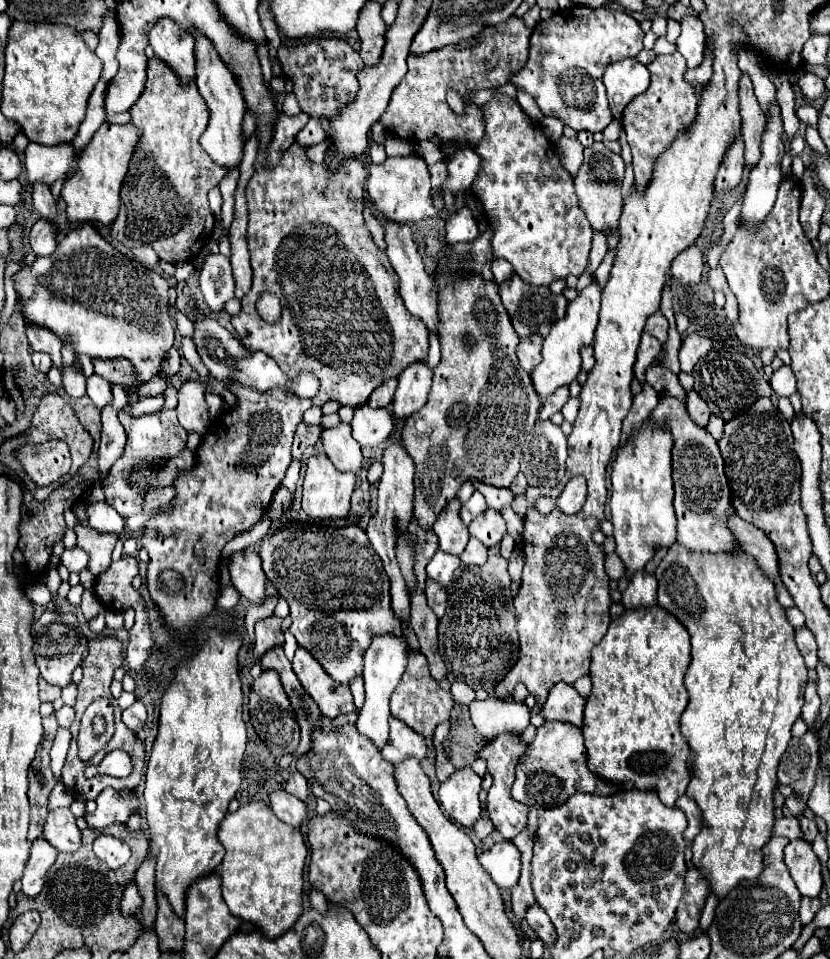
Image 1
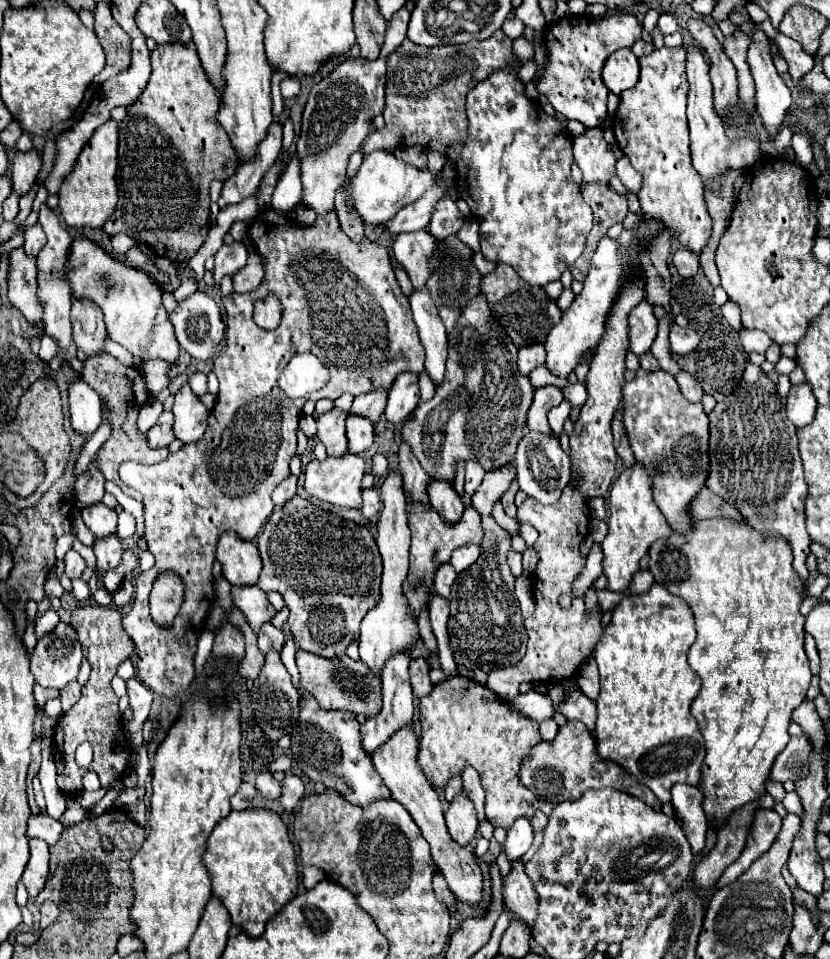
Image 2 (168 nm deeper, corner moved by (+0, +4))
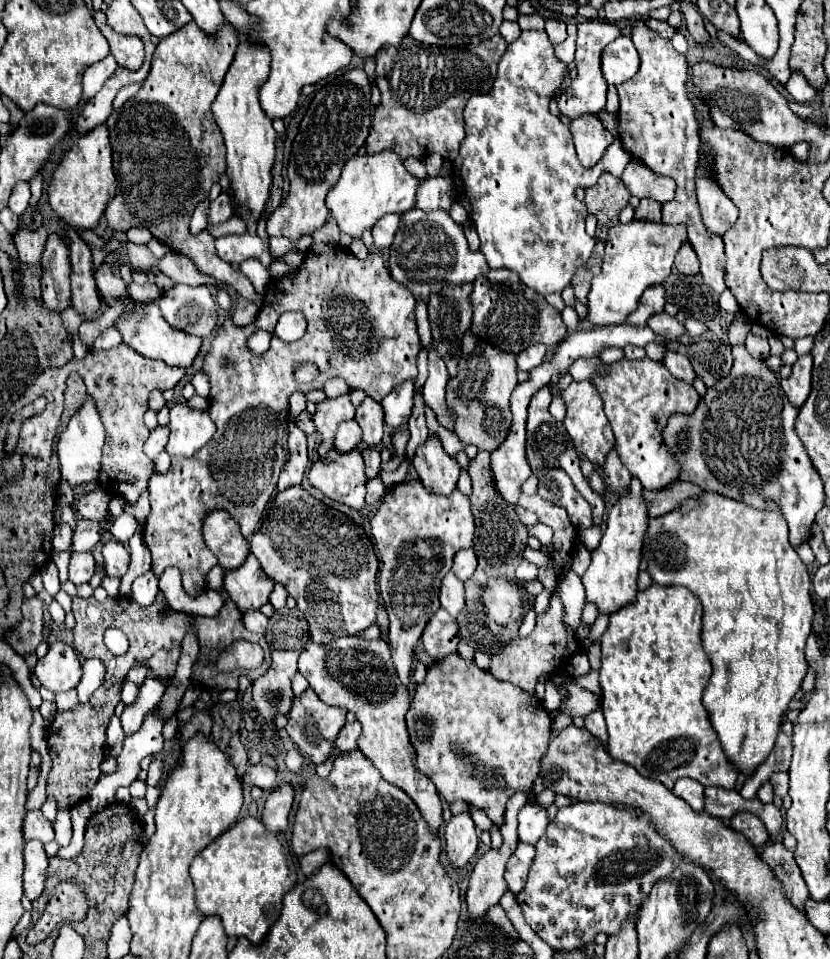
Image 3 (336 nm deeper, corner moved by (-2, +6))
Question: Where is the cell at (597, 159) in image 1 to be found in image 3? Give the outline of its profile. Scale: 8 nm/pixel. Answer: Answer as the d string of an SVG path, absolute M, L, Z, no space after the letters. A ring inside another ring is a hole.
M587 116L575 118L571 122L571 134L577 158L585 168L593 168L615 140L615 136L599 122L599 118L587 118Z

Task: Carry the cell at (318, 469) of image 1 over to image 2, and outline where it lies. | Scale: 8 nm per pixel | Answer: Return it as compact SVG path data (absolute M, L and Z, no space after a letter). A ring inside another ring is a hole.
M355 454L341 458L327 456L323 462L311 460L305 466L305 490L325 502L361 508L361 478L365 474L365 460Z

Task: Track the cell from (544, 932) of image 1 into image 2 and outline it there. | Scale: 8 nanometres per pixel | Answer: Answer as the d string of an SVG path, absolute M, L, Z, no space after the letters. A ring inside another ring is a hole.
M521 858L511 862L511 872L503 880L503 896L505 896L505 904L515 914L525 918L529 926L533 926L539 900L537 900L533 882L525 874L525 864L521 862Z

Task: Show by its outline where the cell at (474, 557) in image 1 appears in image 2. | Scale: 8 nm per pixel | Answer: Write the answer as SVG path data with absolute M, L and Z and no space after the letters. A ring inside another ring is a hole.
M461 546L457 550L453 550L453 556L451 556L451 564L457 572L463 572L467 570L477 558L479 558L481 550L479 546Z

